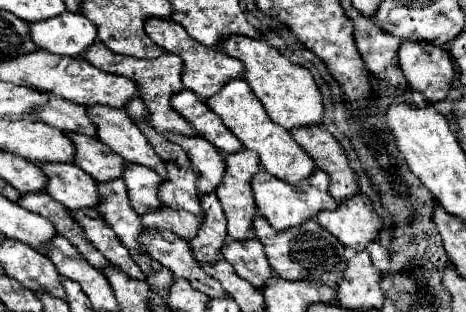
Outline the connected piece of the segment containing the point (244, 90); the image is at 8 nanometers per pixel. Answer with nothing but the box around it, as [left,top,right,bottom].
[205,78,317,184]

